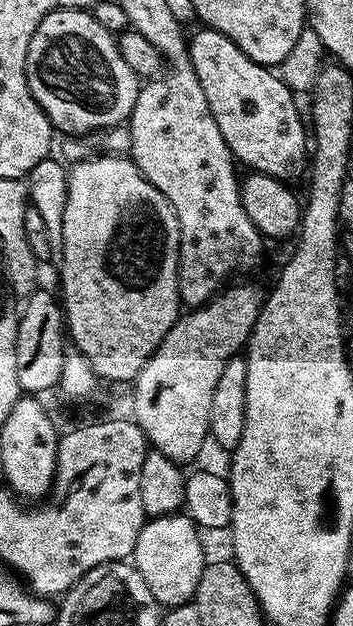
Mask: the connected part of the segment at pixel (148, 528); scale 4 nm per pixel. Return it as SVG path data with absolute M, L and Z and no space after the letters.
M186 513L147 518L140 529L140 537L136 537L132 562L140 577L144 577L148 589L152 589L152 597L156 597L163 608L191 602L200 581L200 573L206 566L199 528Z

